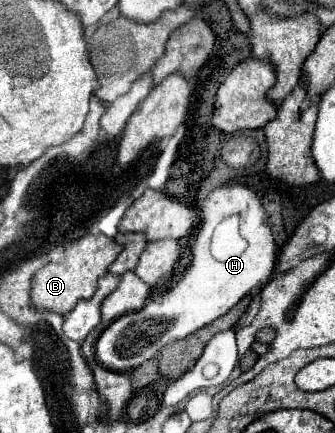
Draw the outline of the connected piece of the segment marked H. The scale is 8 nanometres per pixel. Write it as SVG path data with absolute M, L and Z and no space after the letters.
M241 183L217 187L201 203L201 211L203 223L195 237L193 261L185 277L159 301L151 301L141 311L119 317L101 333L95 355L103 367L119 373L139 367L153 359L167 343L185 339L213 323L253 287L265 285L271 279L277 247L265 221L263 205L251 187Z

